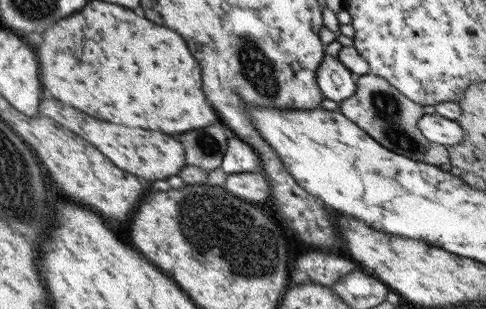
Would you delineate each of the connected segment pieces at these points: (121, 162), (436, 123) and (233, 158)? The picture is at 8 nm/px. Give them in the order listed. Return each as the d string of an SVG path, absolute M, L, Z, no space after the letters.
M41 100L38 112L47 116L47 118L53 118L61 126L69 128L71 132L75 132L77 136L81 136L83 140L93 144L105 158L109 158L113 162L113 166L117 166L121 170L127 170L129 174L141 176L145 180L165 180L167 176L177 174L181 170L181 166L185 164L183 146L167 134L101 122L101 120L95 120L87 114L69 110L65 106L59 108L59 102L55 102L55 100Z
M439 114L423 115L417 121L417 128L428 142L448 147L459 145L463 140L463 129L457 121L449 120Z
M229 138L227 140L227 150L221 158L221 170L229 174L255 173L259 168L259 158L257 154L249 148L241 139Z

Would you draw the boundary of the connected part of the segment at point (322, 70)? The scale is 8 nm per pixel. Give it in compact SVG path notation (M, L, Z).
M323 54L323 60L319 61L315 80L324 98L337 104L349 98L356 87L355 76L329 54Z

